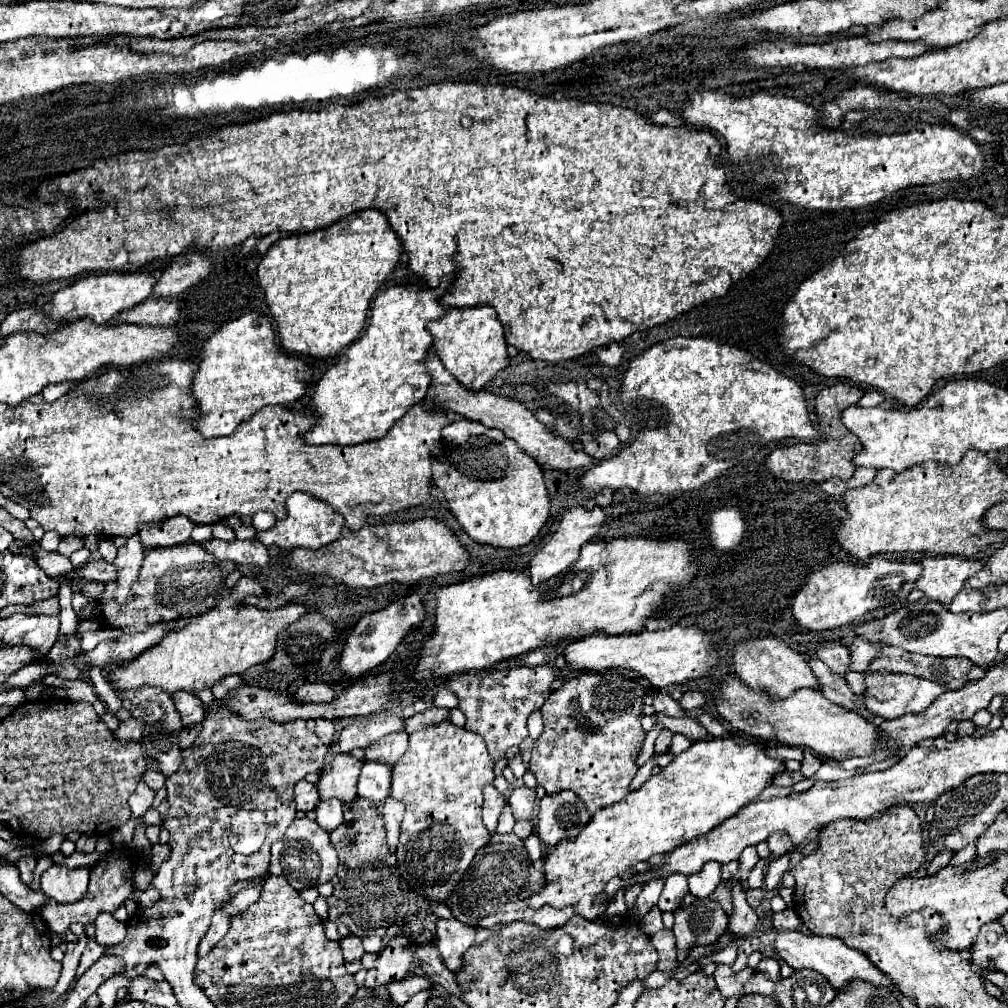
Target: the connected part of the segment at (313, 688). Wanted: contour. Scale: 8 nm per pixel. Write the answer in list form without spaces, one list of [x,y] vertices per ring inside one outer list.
[[[303,684],[291,698],[297,704],[331,702],[333,700],[333,690],[329,686],[325,686],[325,684]]]

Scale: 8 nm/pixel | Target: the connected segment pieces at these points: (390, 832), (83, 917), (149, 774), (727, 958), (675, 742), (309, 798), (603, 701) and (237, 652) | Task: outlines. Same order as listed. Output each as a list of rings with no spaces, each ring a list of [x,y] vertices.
[[[385,798],[385,802],[379,808],[383,822],[385,822],[385,832],[387,832],[387,844],[391,850],[395,850],[397,840],[399,840],[399,826],[405,814],[405,806],[403,802],[395,800],[395,798]]]
[[[117,858],[117,860],[103,860],[103,862],[97,862],[91,870],[91,882],[89,882],[89,890],[87,894],[83,896],[83,900],[75,902],[75,904],[59,904],[55,900],[49,900],[43,910],[41,910],[41,916],[43,920],[47,922],[49,930],[51,932],[67,932],[69,924],[73,922],[79,922],[79,924],[87,924],[87,922],[95,922],[97,914],[99,912],[115,912],[125,900],[135,900],[139,908],[149,908],[151,904],[155,904],[159,900],[159,894],[155,892],[155,888],[151,888],[151,884],[147,886],[147,890],[141,890],[137,888],[135,884],[135,872],[137,872],[137,864],[135,860],[131,858]]]
[[[147,770],[143,774],[143,780],[147,782],[149,788],[155,790],[155,802],[153,802],[153,808],[159,808],[159,804],[167,798],[167,792],[165,792],[165,776],[161,776],[157,770]]]
[[[725,948],[725,950],[721,950],[719,954],[700,957],[700,963],[701,966],[709,964],[709,962],[715,962],[716,964],[723,963],[732,966],[735,958],[737,958],[737,948]]]
[[[674,734],[672,739],[672,745],[670,747],[670,753],[674,755],[680,754],[681,752],[687,750],[693,742],[689,741],[688,738],[682,734]]]
[[[301,780],[299,784],[295,784],[295,804],[297,804],[297,810],[303,810],[303,812],[315,810],[319,804],[317,788],[307,780]]]
[[[609,668],[607,672],[581,672],[549,696],[541,708],[545,728],[533,744],[529,768],[549,796],[571,790],[593,816],[599,808],[629,794],[631,780],[639,770],[637,756],[645,742],[641,718],[645,694],[651,688],[643,684],[619,668]]]
[[[243,576],[231,594],[219,602],[219,606],[211,608],[197,620],[189,620],[185,628],[169,632],[159,644],[147,648],[143,656],[137,656],[135,660],[111,670],[111,684],[115,684],[119,690],[159,686],[173,696],[179,690],[199,692],[203,688],[213,688],[229,674],[243,674],[251,666],[267,664],[275,654],[277,634],[283,632],[287,624],[293,624],[299,620],[299,616],[307,614],[307,608],[295,602],[275,610],[247,608],[247,604],[239,604],[243,596],[267,596],[267,590],[257,580]]]

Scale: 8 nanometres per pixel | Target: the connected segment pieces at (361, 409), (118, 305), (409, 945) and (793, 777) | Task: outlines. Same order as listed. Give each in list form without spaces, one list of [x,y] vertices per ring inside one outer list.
[[[451,276],[441,280],[435,290],[421,286],[395,286],[373,300],[367,328],[363,336],[353,342],[353,356],[343,354],[315,384],[309,402],[309,416],[313,416],[317,424],[303,432],[307,444],[347,446],[381,438],[395,420],[425,398],[431,378],[425,372],[423,358],[433,342],[425,324],[445,314],[439,298],[449,282]]]
[[[111,272],[111,274],[91,274],[85,276],[81,280],[77,280],[75,284],[61,288],[59,292],[53,294],[53,310],[49,312],[49,318],[53,320],[83,320],[83,316],[95,320],[95,324],[105,324],[109,322],[113,316],[117,316],[119,312],[133,308],[135,304],[147,300],[151,296],[155,284],[155,276],[153,274],[143,274],[143,272],[135,272],[135,274],[123,274],[123,272]]]
[[[401,934],[389,940],[387,948],[381,950],[377,956],[377,968],[375,968],[377,984],[389,984],[389,982],[407,978],[411,972],[417,948],[419,948],[417,940],[407,934]]]
[[[779,772],[779,776],[775,776],[775,780],[771,782],[773,786],[793,786],[797,784],[799,780],[803,780],[803,774],[801,772]]]

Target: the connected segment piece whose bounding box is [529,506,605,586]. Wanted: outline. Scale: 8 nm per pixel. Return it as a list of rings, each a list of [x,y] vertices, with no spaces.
[[[583,506],[569,508],[569,510],[563,514],[563,518],[561,518],[561,522],[559,522],[559,528],[557,528],[557,532],[551,536],[551,540],[531,558],[531,562],[529,562],[531,582],[537,586],[537,584],[541,584],[541,582],[545,582],[545,580],[549,580],[549,578],[553,578],[553,576],[565,572],[565,570],[579,558],[579,548],[581,548],[585,542],[589,542],[589,540],[599,532],[599,528],[601,528],[601,524],[603,524],[603,518],[605,518],[605,514],[603,514],[603,510],[601,510],[599,506],[595,506],[593,510],[587,510],[587,508],[583,508]]]

